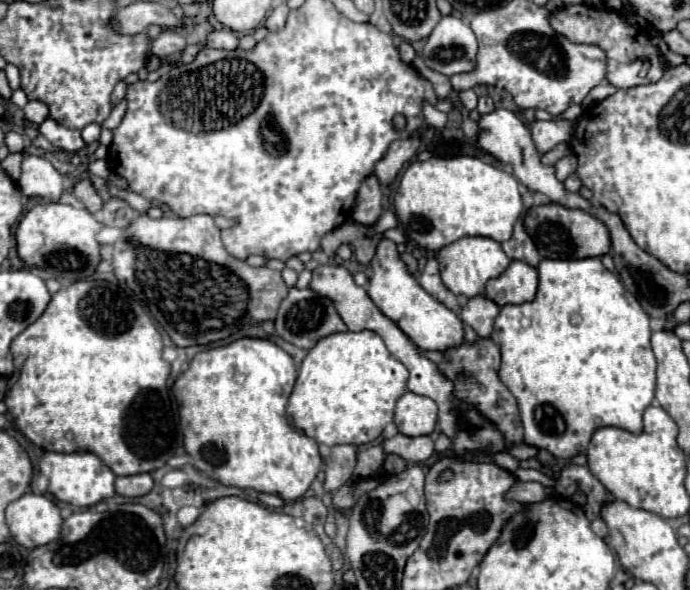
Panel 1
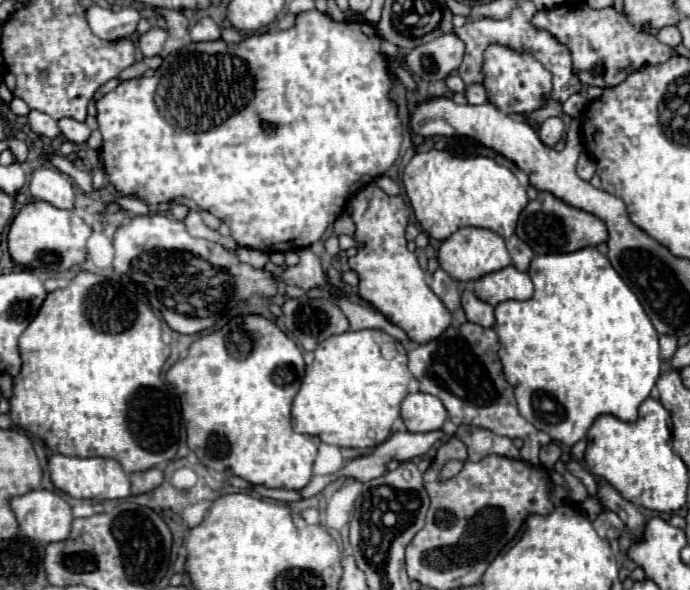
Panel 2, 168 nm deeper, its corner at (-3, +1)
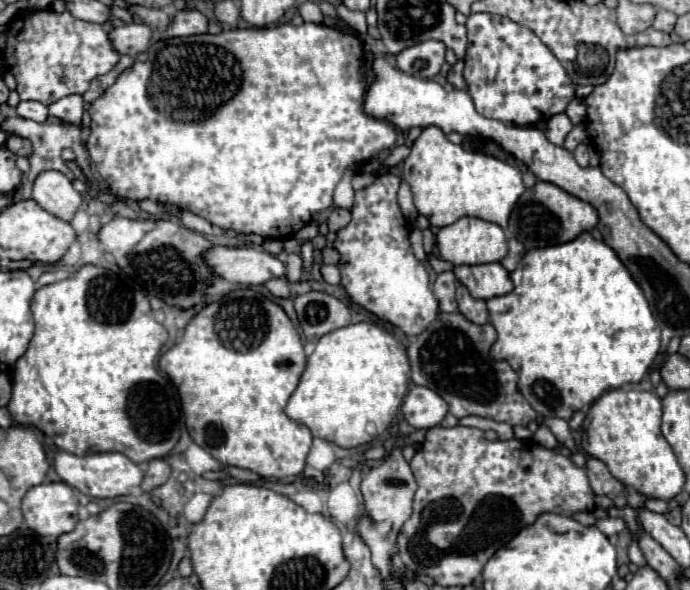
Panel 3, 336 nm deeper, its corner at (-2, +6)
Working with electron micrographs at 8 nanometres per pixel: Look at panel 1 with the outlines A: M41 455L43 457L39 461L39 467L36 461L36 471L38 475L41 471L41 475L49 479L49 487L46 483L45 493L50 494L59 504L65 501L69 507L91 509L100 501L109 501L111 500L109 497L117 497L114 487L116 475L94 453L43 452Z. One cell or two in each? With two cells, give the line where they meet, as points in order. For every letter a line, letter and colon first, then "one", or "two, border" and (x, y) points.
A: one

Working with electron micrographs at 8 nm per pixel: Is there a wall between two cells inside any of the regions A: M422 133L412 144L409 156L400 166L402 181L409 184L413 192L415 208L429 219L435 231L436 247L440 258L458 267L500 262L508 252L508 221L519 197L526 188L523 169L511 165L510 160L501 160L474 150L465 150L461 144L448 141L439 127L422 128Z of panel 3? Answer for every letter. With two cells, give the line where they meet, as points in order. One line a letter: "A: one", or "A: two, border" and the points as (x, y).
A: two, border (436, 229), (450, 224), (461, 216), (474, 216), (494, 222), (506, 231)

